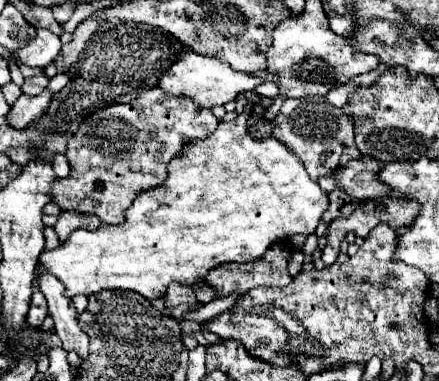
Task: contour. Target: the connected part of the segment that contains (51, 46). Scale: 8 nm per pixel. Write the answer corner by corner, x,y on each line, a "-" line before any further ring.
38,28
36,38
28,46
18,50
18,62
26,66
44,68
54,62
54,58
60,54
60,48
62,48
62,42
54,32
46,28

